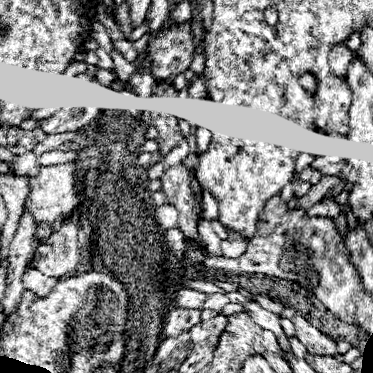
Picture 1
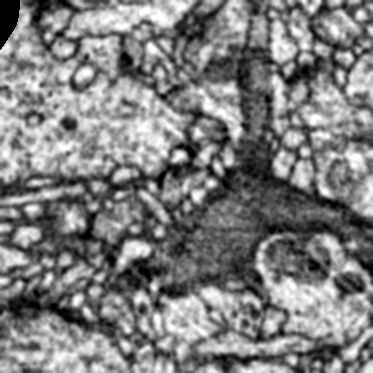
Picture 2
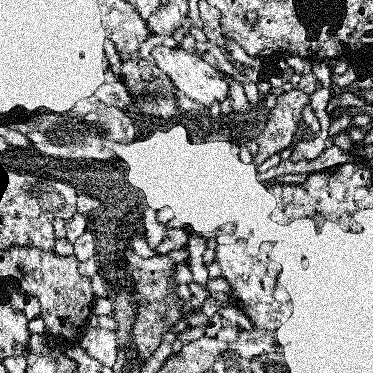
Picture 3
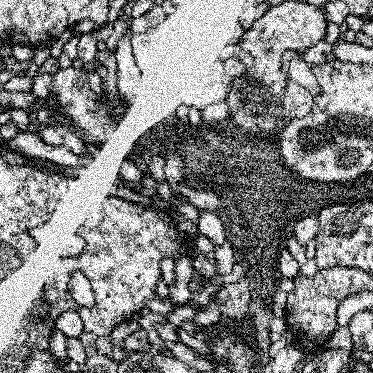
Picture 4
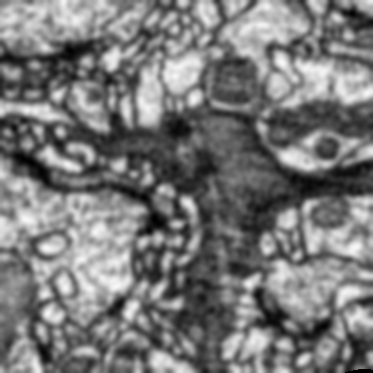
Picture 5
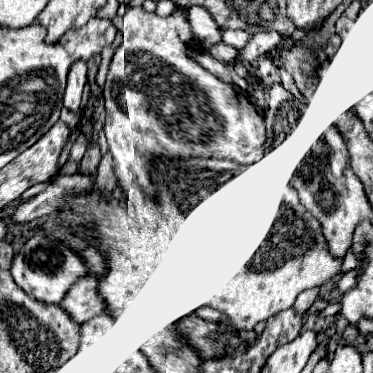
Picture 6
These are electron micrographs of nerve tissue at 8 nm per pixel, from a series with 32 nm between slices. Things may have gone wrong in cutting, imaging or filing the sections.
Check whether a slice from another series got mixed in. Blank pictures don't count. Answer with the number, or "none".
6

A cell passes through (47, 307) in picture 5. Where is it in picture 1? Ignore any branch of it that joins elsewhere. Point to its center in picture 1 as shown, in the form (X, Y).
(340, 58)

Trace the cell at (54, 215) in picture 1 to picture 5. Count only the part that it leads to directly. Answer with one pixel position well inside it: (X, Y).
(180, 74)

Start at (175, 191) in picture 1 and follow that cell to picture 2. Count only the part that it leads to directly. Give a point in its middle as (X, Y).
(176, 184)

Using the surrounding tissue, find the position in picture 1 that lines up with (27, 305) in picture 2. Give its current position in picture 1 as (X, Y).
(95, 12)

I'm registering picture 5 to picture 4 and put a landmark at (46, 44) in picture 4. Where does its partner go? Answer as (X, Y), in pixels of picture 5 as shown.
(59, 57)

